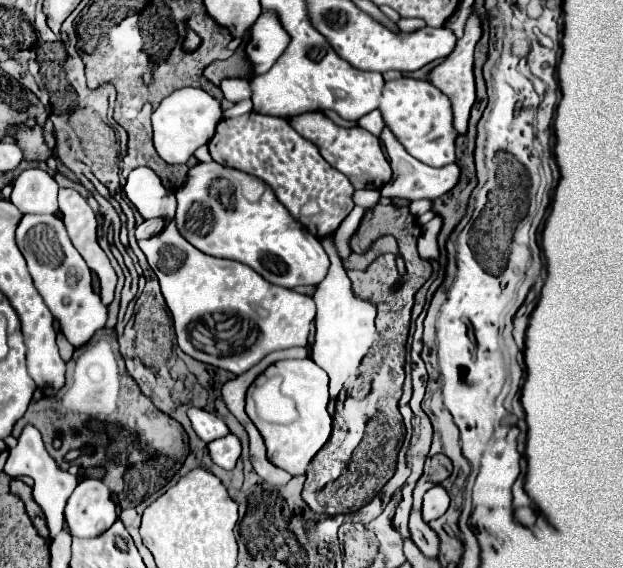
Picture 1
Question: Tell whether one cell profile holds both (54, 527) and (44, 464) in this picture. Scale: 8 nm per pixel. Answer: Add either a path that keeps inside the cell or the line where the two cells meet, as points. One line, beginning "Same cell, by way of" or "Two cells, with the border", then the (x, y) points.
Same cell, by way of (49, 495)

